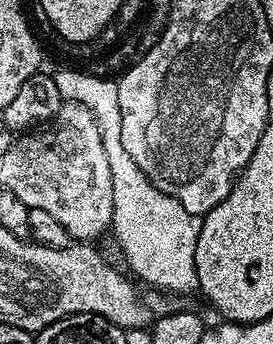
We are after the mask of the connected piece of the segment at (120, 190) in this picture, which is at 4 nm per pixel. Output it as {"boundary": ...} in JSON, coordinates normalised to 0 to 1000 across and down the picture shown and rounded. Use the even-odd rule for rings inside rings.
{"boundary":[[[212,206],[198,209],[201,244],[216,262],[220,291],[289,299],[341,328],[355,352],[355,375],[370,375],[370,422],[385,422],[385,448],[399,456],[399,503],[414,503],[414,631],[407,660],[451,741],[465,750],[484,782],[538,820],[549,837],[623,852],[645,863],[681,860],[681,846],[714,846],[725,837],[722,770],[722,689],[729,686],[733,640],[663,596],[634,573],[590,561],[546,526],[516,491],[458,445],[458,422],[443,422],[443,328],[436,326],[436,247],[418,227],[374,230],[363,218],[330,218],[319,206]]]}

